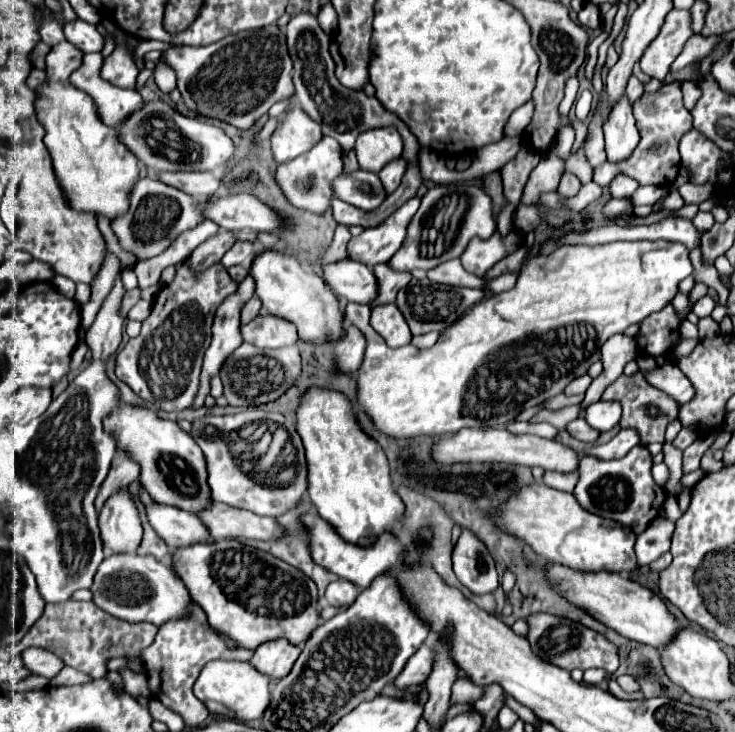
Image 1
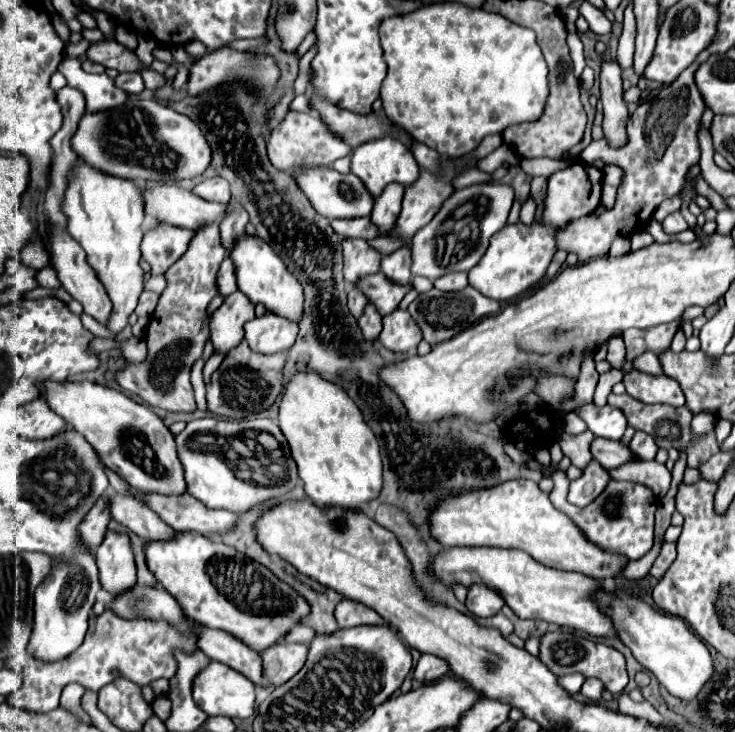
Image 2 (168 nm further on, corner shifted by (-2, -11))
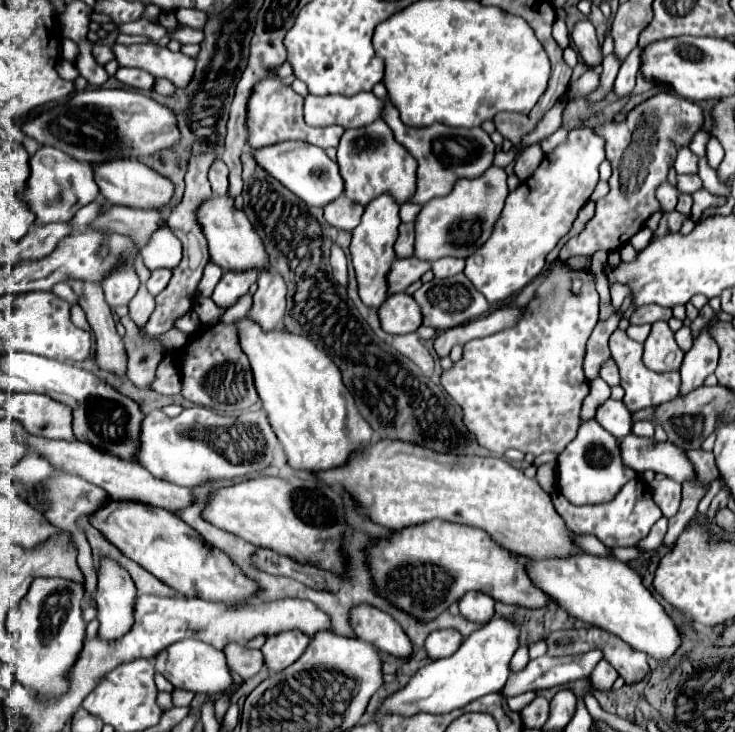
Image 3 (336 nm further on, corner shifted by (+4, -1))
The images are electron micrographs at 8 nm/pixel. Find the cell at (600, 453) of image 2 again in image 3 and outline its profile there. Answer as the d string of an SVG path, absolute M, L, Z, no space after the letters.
M630 433L618 439L618 445L622 449L622 461L626 461L626 465L638 473L652 469L656 473L668 475L678 483L694 477L692 463L686 459L684 449L672 445L670 441L656 443L654 439Z

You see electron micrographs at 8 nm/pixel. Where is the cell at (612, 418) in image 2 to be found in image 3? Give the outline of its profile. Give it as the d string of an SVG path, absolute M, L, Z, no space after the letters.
M608 399L604 401L594 417L608 433L612 433L614 437L624 437L630 433L632 429L632 413L626 409L624 401L616 401L616 399Z

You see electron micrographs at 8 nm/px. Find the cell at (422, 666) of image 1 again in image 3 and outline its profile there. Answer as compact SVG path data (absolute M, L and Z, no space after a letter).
M442 629L442 631L430 633L424 647L430 659L442 659L442 657L452 655L460 643L462 643L462 635L458 631Z

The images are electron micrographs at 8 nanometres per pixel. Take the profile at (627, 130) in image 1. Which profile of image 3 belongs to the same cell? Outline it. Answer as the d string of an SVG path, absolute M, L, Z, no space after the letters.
M590 21L576 23L576 27L572 31L572 41L574 41L574 47L578 49L582 61L588 65L588 69L602 65L602 59L604 59L602 57L602 45L600 45Z

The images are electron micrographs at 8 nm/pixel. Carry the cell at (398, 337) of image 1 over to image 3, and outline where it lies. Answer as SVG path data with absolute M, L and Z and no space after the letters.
M406 293L390 295L380 307L380 325L386 333L406 335L414 333L422 325L422 313L416 301Z

